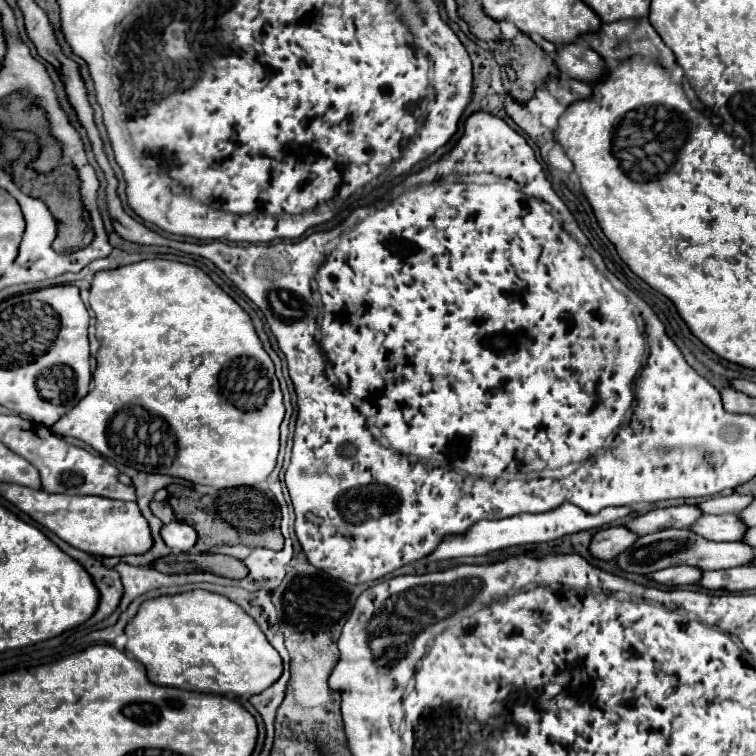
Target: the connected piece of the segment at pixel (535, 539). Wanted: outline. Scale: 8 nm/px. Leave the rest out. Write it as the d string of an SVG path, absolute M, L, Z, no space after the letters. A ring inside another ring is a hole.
M560 504L558 508L554 508L554 512L544 512L544 514L538 514L538 516L518 514L518 516L510 516L506 520L480 520L478 524L474 524L474 528L470 528L470 532L466 532L462 536L448 536L446 540L442 540L442 544L430 556L426 556L426 560L428 562L438 562L438 560L460 558L460 556L484 556L488 552L502 550L502 548L508 548L508 546L548 542L548 540L562 538L566 534L602 528L604 524L610 524L618 518L630 516L632 512L634 510L630 506L620 506L620 508L604 508L598 514L586 514L574 504Z

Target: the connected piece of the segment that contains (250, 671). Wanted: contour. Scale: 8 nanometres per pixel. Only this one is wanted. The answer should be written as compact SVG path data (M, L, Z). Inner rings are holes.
M192 590L174 596L160 596L142 602L138 614L126 626L126 650L144 664L150 682L158 686L172 686L180 690L194 690L206 694L236 694L252 696L270 688L282 676L282 658L276 648L266 640L256 620L248 616L236 602L222 594Z

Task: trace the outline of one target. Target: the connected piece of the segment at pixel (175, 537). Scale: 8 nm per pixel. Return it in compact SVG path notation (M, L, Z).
M170 522L162 528L162 538L174 552L186 552L196 544L198 534L184 522Z

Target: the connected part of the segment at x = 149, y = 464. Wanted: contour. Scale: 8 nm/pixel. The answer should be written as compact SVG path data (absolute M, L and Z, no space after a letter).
M142 260L130 266L122 266L116 270L104 270L94 276L90 288L90 308L96 314L96 338L100 342L98 350L98 368L94 372L94 390L82 398L68 416L62 416L52 432L60 432L60 436L72 436L86 444L90 444L104 458L130 464L140 472L162 472L166 476L178 476L194 484L204 484L212 488L234 488L234 486L256 486L264 482L276 466L278 456L278 438L280 424L284 420L284 404L278 378L274 374L274 364L264 350L250 316L220 288L216 286L202 270L190 264L174 262L174 260Z

